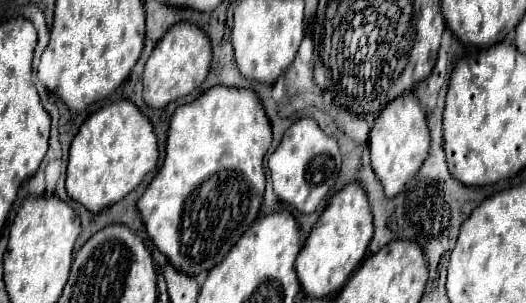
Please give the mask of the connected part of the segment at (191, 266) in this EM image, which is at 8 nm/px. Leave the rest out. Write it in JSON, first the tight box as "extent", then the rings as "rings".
{"extent":[137,85,271,275],"rings":[[[217,85],[197,97],[193,103],[181,105],[173,113],[165,161],[137,201],[137,207],[149,237],[175,269],[187,275],[209,271],[227,255],[243,231],[247,231],[247,227],[255,221],[265,193],[263,159],[269,147],[271,125],[255,91]]]}

